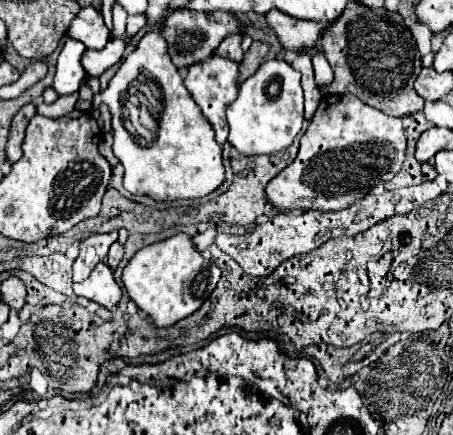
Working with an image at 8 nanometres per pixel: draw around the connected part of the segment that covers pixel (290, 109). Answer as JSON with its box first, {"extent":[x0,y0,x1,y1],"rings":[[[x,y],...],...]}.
{"extent":[226,58,304,156],"rings":[[[270,58],[248,76],[238,90],[236,100],[226,110],[230,136],[228,142],[244,156],[272,154],[292,144],[304,122],[304,94],[300,74],[284,60]]]}

